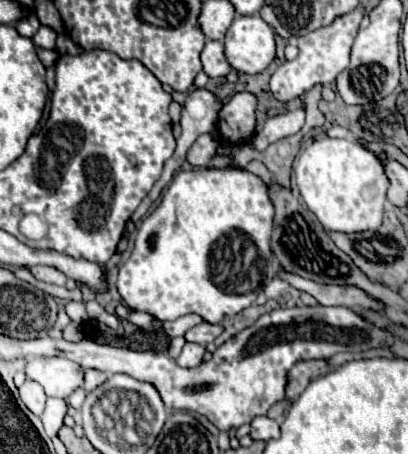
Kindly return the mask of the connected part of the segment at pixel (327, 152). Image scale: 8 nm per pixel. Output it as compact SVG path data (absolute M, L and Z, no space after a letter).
M331 137L313 141L295 163L295 179L305 205L327 231L357 233L379 229L389 179L383 159L361 143Z

